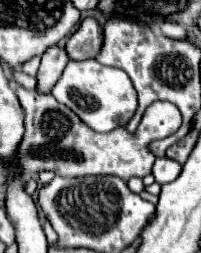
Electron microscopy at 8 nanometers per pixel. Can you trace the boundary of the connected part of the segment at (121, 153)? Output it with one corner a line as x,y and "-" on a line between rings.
16,88
18,100
24,108
26,132
18,150
18,170
28,174
52,170
60,176
82,178
82,176
118,176
124,182
130,178
144,178
150,174
154,156
148,150
152,140
166,138
180,128
180,110
170,102
150,104
141,119
138,132
128,134
126,128
116,128
108,134
90,130
70,108
60,104
50,94
38,94
34,90

